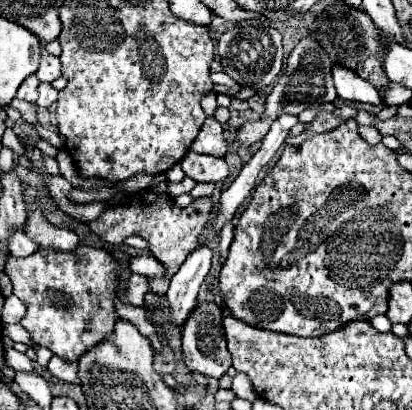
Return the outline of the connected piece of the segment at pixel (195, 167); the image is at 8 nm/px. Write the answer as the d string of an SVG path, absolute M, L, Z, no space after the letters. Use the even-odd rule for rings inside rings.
M189 151L181 159L181 169L185 171L187 177L195 179L197 183L217 183L229 175L225 159L213 155L199 155L195 151Z

